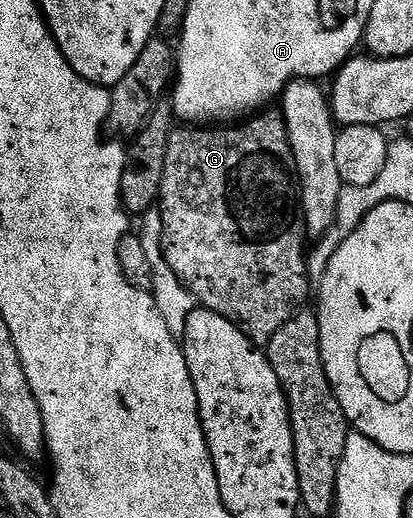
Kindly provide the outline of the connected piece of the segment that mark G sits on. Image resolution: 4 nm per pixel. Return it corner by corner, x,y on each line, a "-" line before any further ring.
267,113
256,114
254,117
243,121
248,121
248,123
240,122
238,125
219,125
214,129
172,130
167,142
165,173
161,181
157,204
157,210
163,216
162,254
169,265
169,269
173,269
173,273
177,273
177,277
181,280
183,286
190,291
200,308
225,317
230,323
237,325
255,341
271,339
273,333
277,333
277,329
281,329
281,325
285,325
285,321
289,321
296,315
306,304
303,302
307,299
307,283
309,284
309,251
308,248
303,248
309,242
309,236
303,217
299,166
295,163
295,158
291,152
289,133
287,132
286,125
283,124
282,114
263,114

